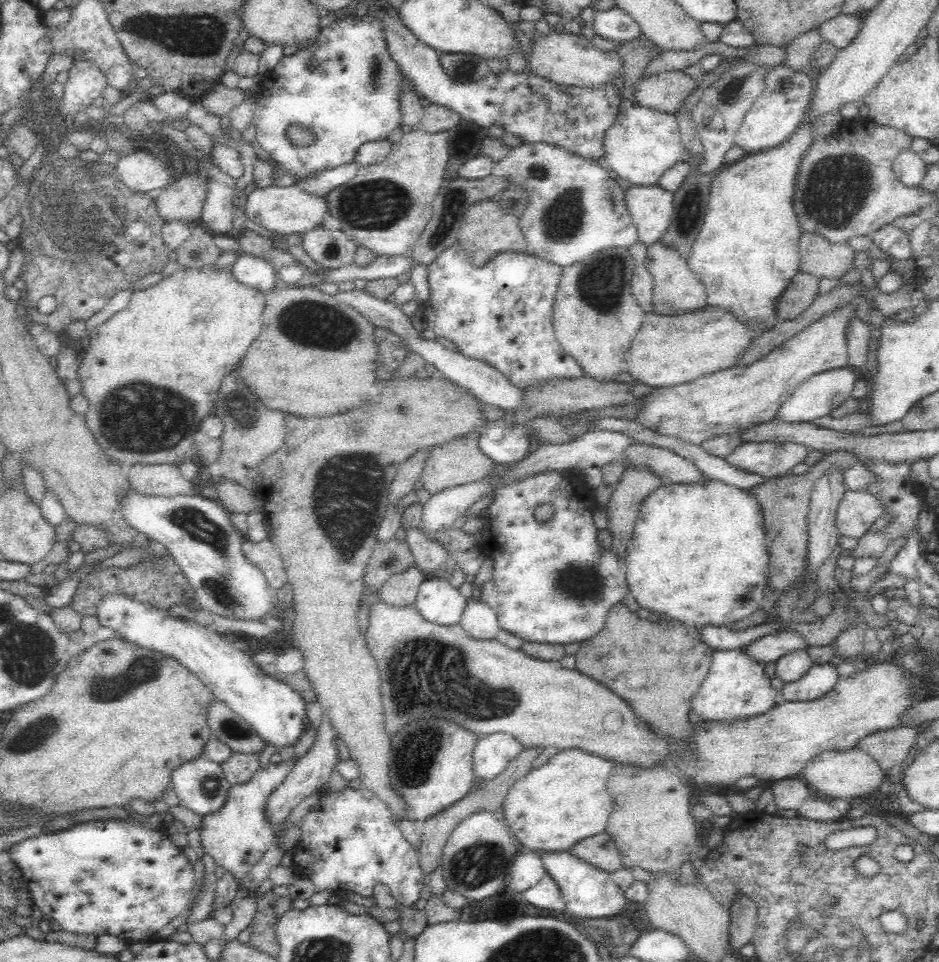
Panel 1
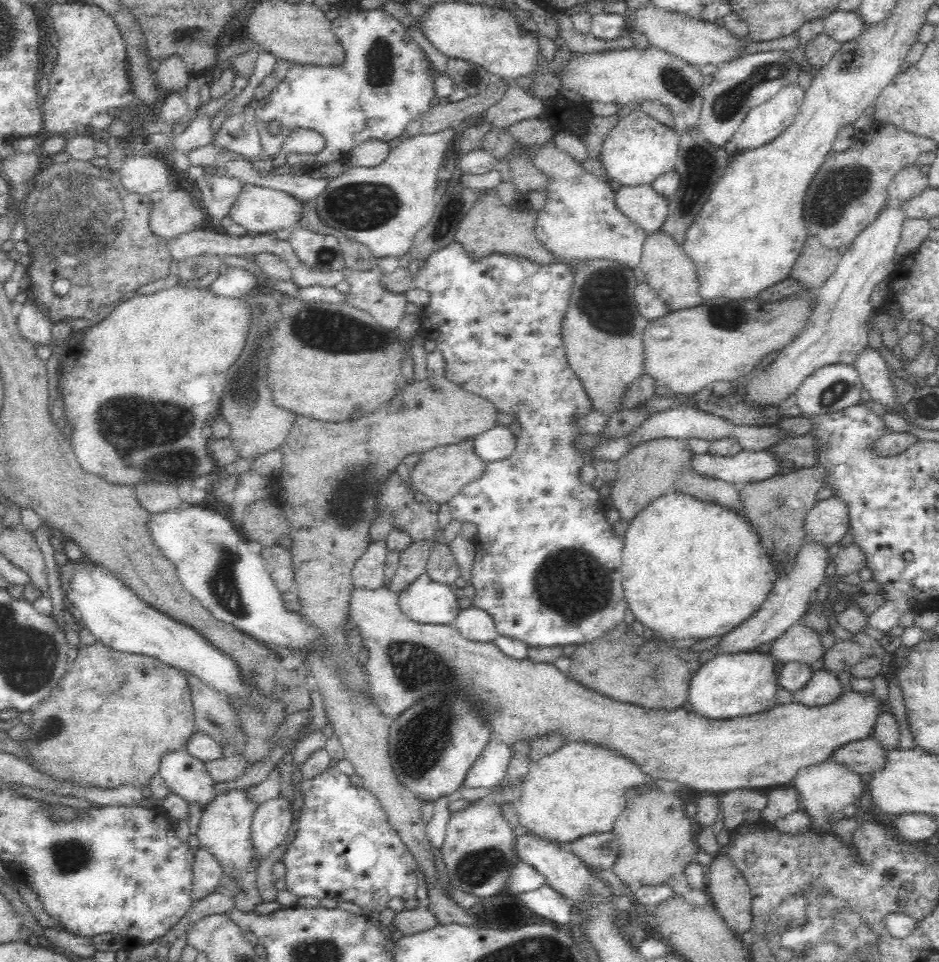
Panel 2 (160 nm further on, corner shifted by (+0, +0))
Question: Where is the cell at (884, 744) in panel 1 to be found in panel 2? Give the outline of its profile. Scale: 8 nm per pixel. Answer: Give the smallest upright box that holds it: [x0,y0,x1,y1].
[828,736,889,775]

